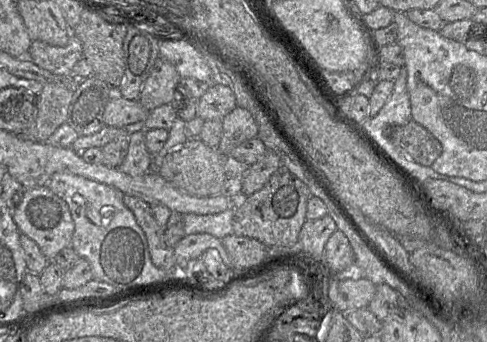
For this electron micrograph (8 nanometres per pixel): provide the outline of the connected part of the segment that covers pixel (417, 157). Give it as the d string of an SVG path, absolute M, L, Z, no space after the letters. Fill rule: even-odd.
M411 120L404 126L386 126L385 135L399 146L410 160L430 167L442 152L441 143L423 126Z

